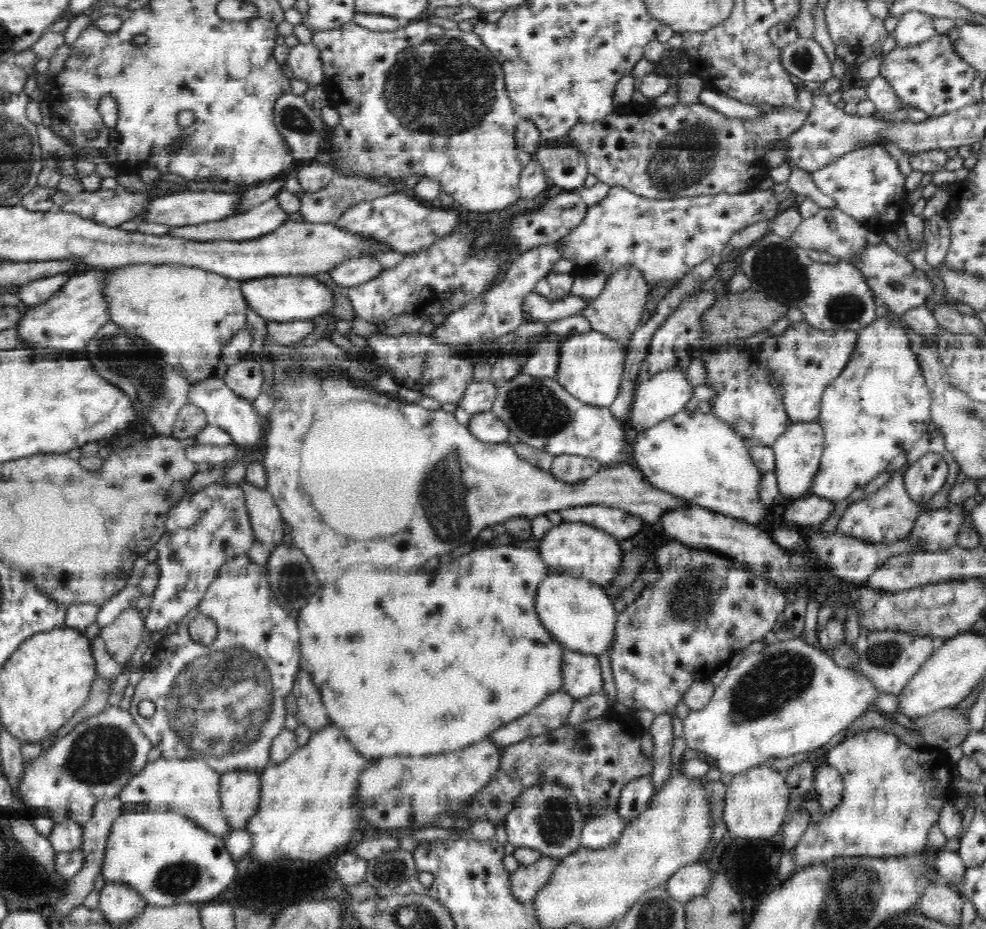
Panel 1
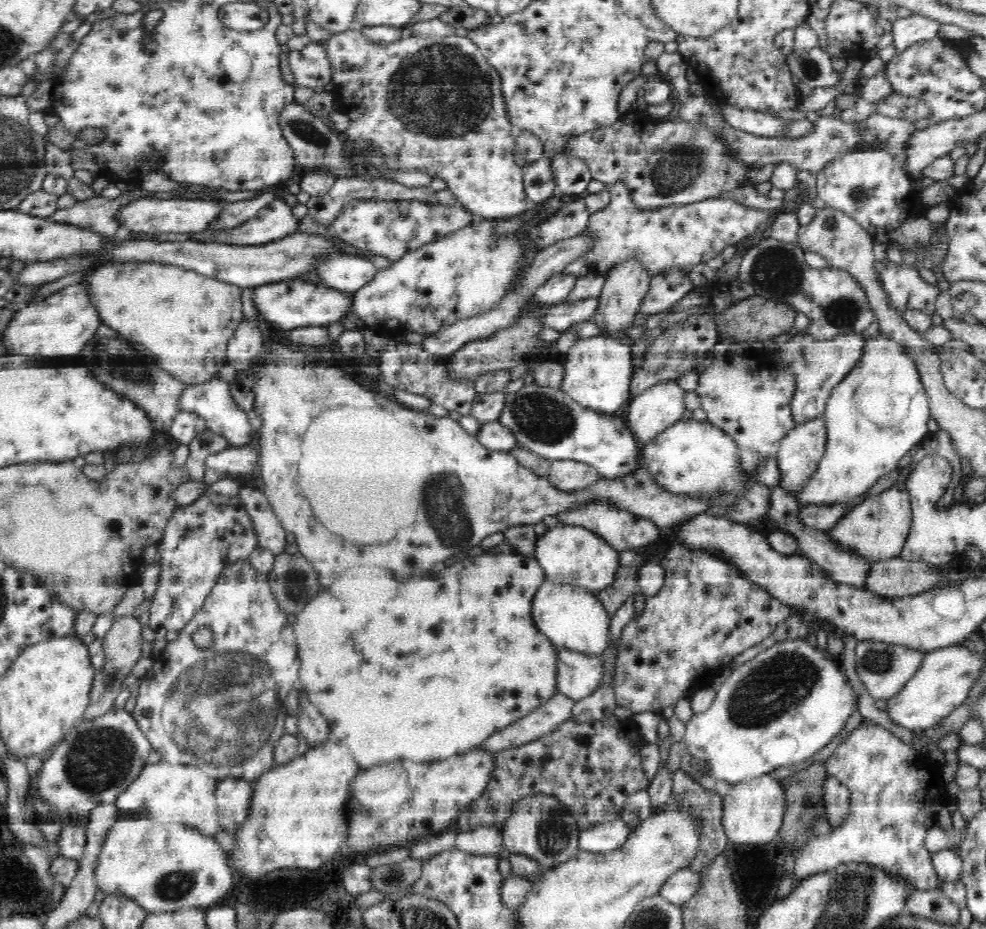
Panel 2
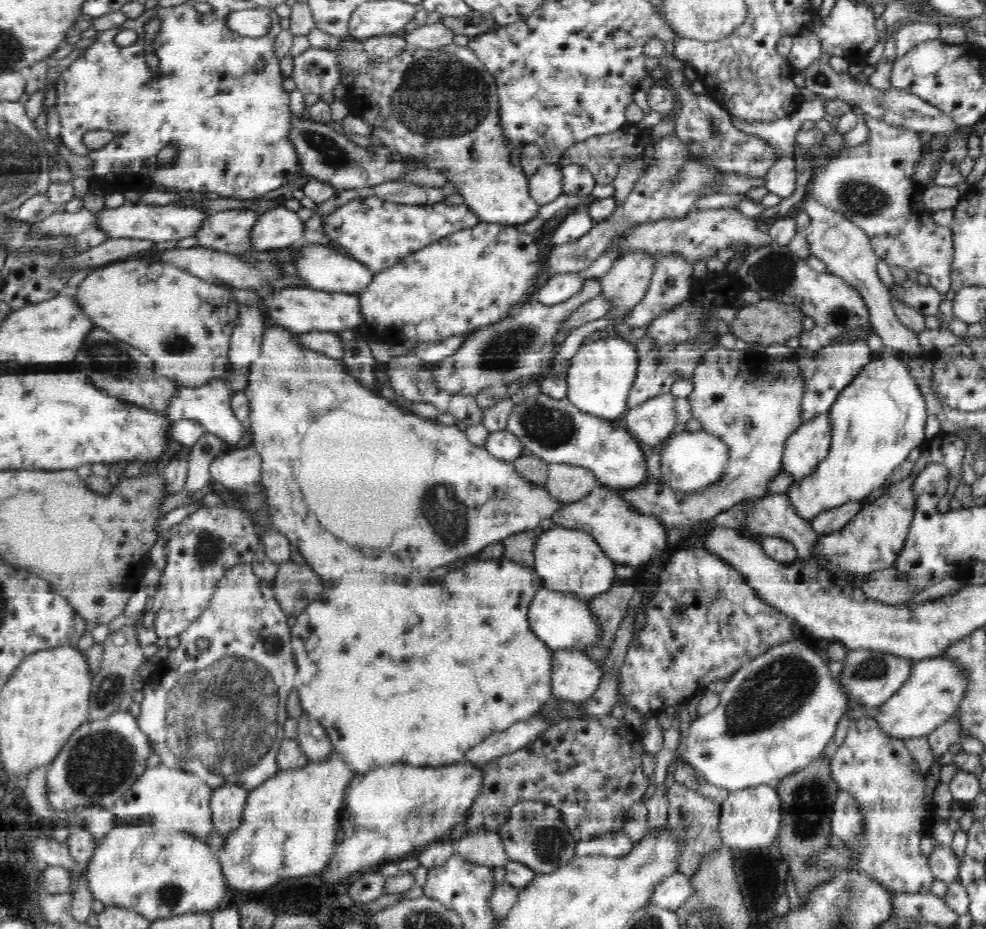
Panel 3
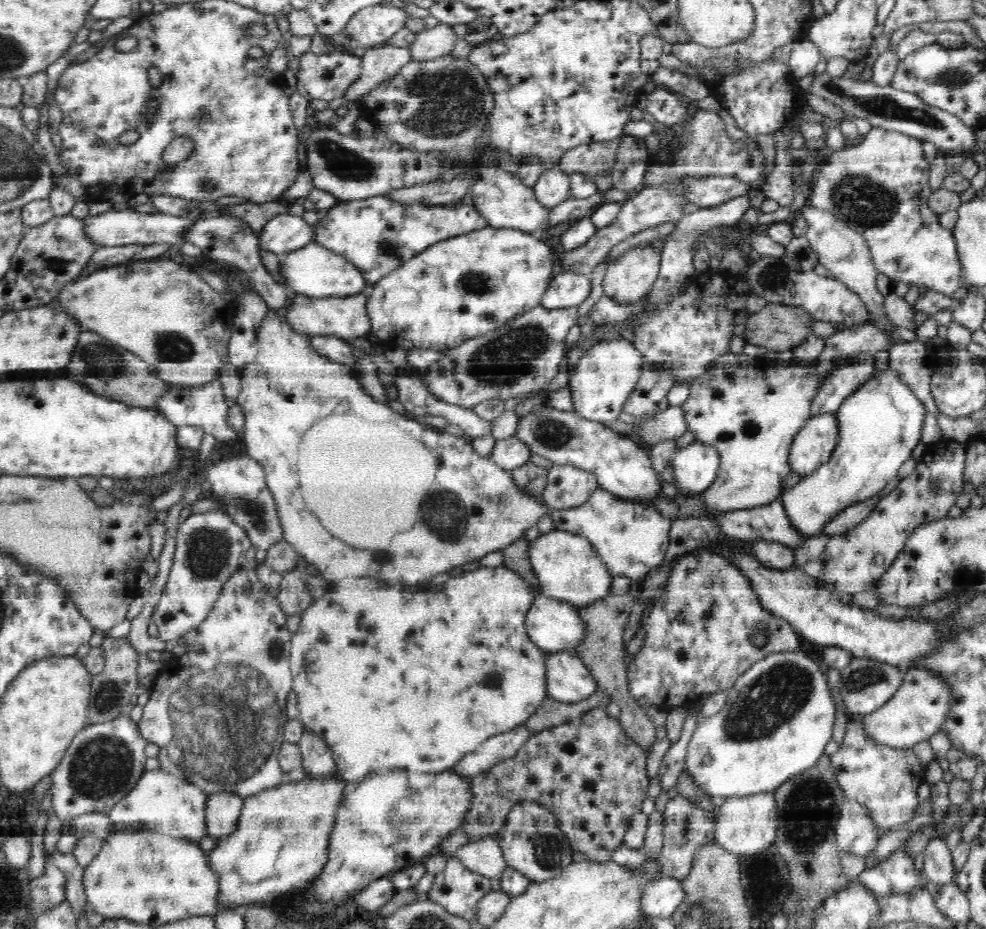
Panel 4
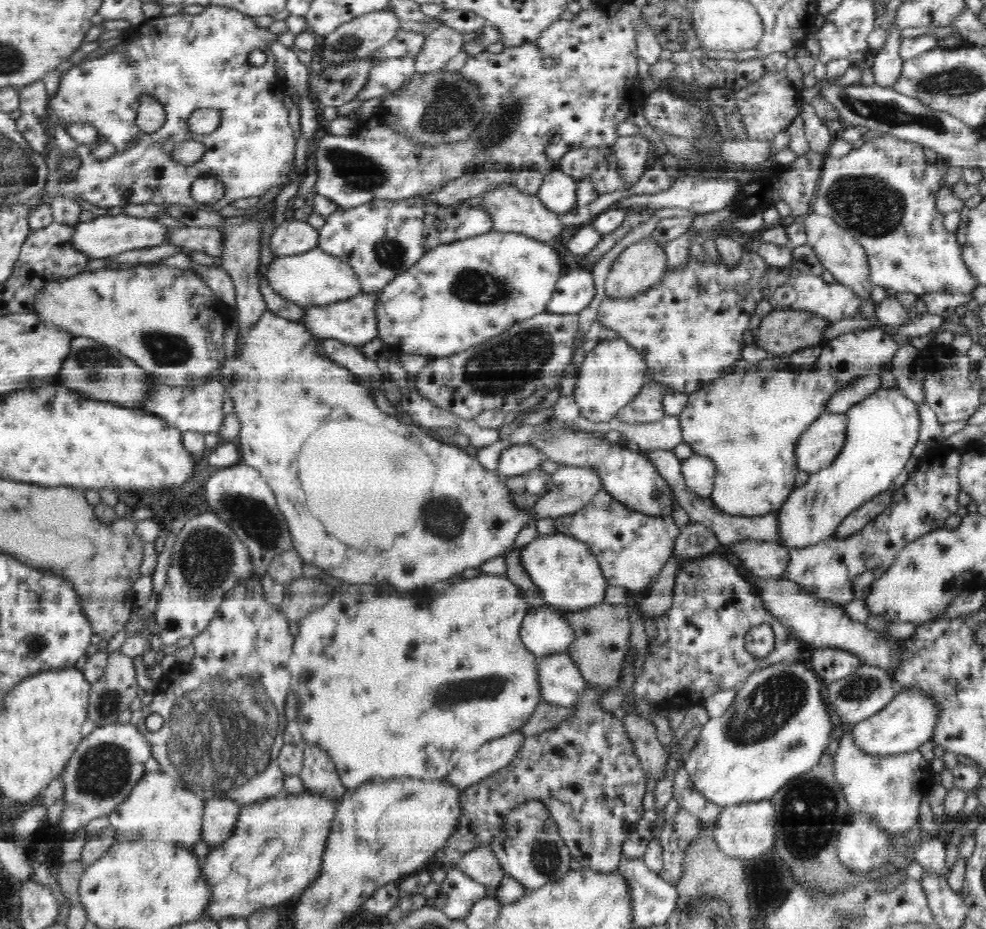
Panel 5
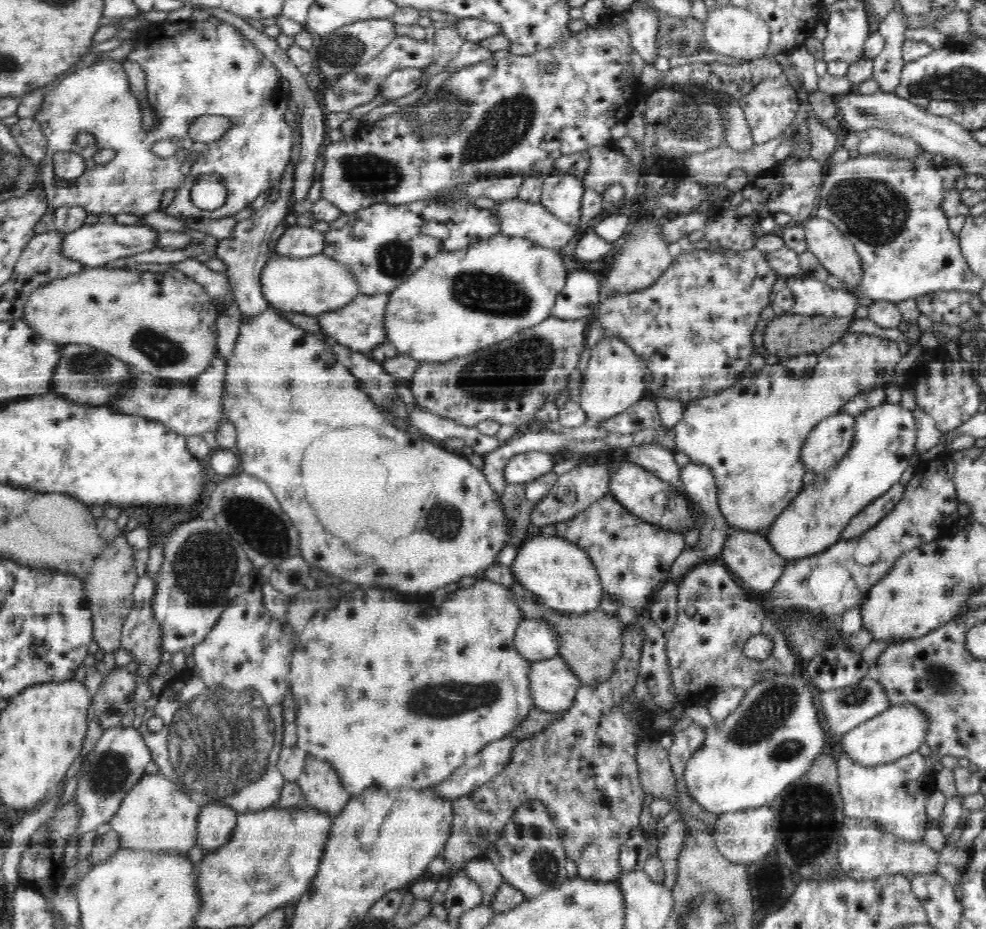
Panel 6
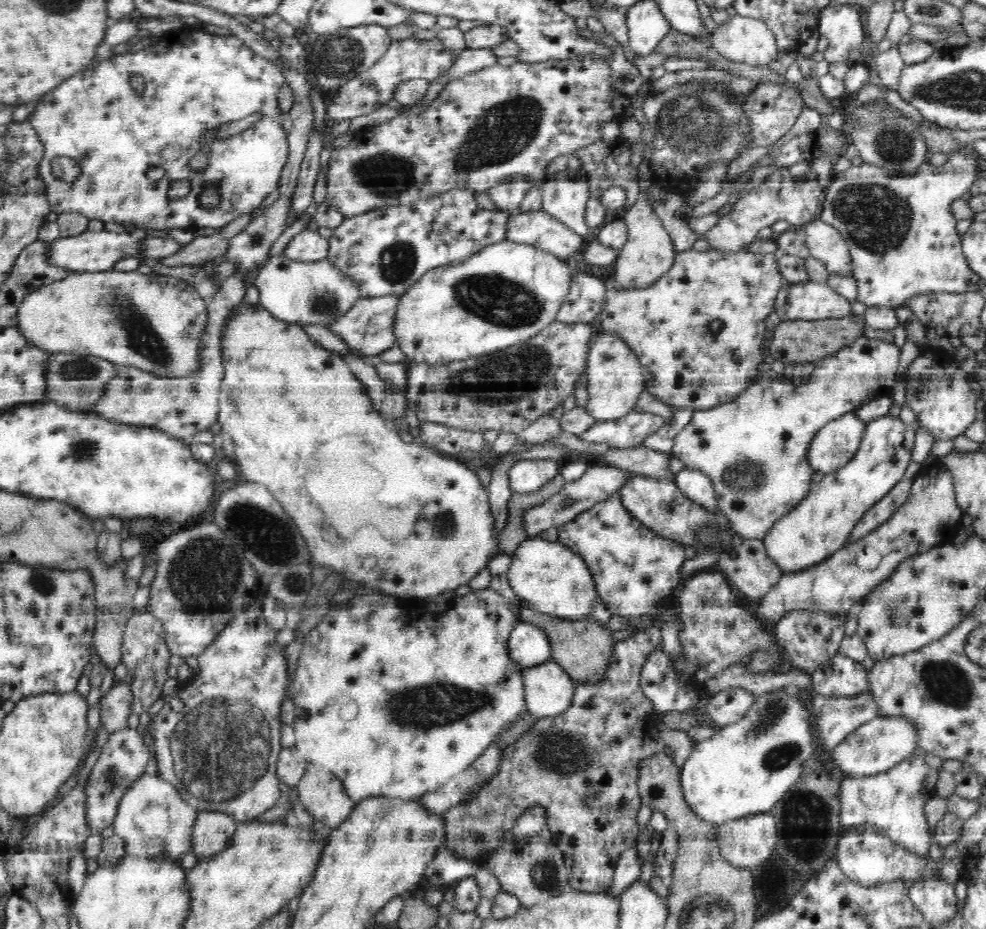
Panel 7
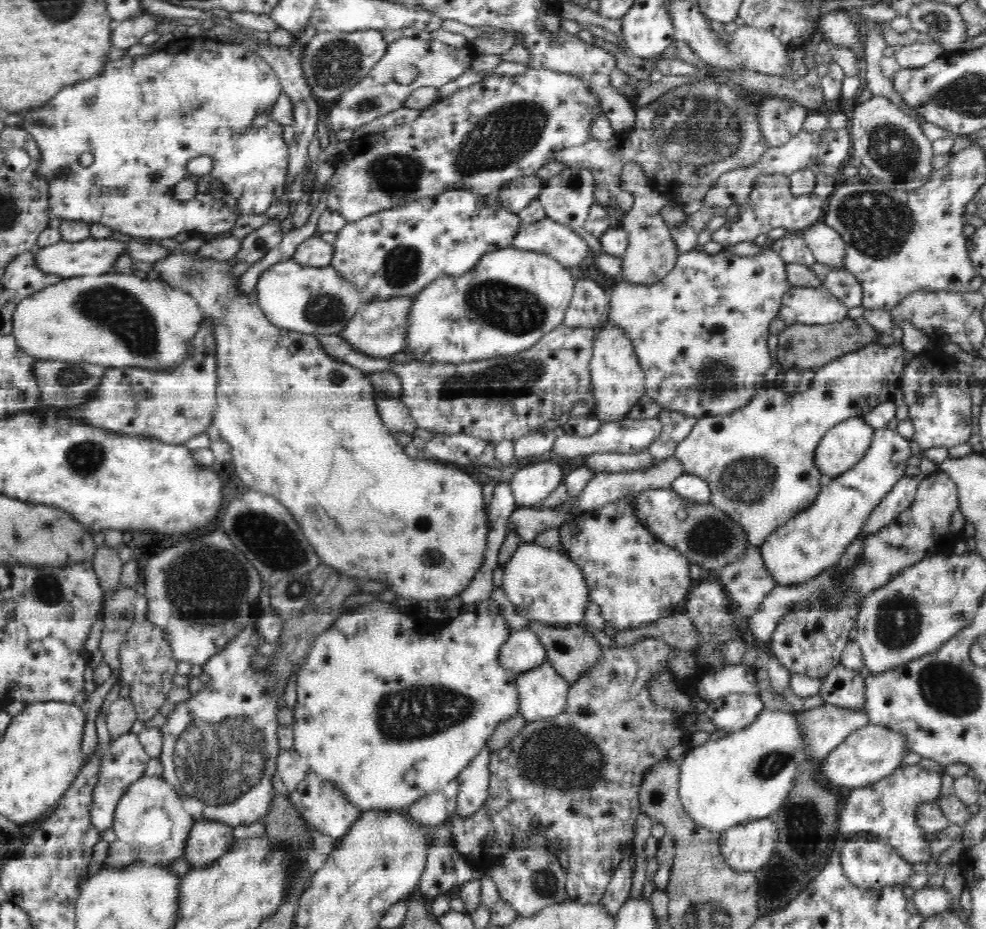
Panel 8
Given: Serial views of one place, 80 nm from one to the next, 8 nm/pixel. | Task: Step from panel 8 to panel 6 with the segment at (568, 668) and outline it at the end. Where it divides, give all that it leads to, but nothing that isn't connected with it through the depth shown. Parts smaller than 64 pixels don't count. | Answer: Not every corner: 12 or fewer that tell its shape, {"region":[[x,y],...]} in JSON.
{"region":[[516,578],[524,619],[560,635],[558,656],[582,684],[612,676],[627,628],[616,613],[558,614]]}

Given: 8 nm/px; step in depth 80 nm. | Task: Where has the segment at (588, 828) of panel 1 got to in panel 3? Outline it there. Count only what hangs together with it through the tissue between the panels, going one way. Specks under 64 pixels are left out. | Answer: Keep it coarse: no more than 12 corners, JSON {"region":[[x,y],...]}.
{"region":[[610,831],[578,841],[578,856],[621,857],[632,839]]}

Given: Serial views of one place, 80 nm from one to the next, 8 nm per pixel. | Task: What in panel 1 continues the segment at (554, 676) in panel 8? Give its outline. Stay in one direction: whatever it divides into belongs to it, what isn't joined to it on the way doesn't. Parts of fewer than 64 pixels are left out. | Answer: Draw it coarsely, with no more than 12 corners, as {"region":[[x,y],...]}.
{"region":[[565,649],[562,690],[576,700],[598,694],[597,655]]}

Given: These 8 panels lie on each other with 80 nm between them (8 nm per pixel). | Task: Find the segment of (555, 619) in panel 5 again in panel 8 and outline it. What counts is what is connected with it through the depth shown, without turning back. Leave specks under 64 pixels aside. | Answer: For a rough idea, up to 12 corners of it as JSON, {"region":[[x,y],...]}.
{"region":[[528,627],[512,631],[500,663],[520,674],[546,662],[546,649]]}

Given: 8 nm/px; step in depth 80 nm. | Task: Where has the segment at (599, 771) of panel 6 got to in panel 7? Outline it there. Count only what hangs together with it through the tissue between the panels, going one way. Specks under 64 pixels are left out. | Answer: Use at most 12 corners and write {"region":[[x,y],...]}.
{"region":[[654,625],[604,678],[502,756],[443,815],[444,846],[484,866],[532,804],[608,890],[637,844],[639,762],[674,744],[643,693]]}

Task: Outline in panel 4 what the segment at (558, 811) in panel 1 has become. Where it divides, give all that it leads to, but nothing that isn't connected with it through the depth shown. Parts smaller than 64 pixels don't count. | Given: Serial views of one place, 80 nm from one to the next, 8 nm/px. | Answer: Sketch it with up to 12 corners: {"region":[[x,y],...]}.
{"region":[[513,806],[496,834],[508,867],[539,883],[572,862],[557,818]]}

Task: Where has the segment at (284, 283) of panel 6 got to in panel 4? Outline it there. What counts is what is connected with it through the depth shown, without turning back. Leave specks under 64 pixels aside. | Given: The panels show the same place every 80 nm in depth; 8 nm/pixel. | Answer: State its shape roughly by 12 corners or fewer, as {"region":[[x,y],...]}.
{"region":[[316,242],[281,257],[294,295],[362,293],[358,267]]}

